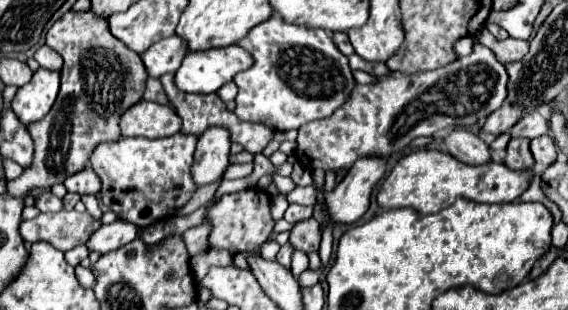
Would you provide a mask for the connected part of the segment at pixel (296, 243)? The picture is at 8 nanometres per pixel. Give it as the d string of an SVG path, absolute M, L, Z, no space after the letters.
M311 218L311 222L299 222L299 226L293 226L291 230L291 246L293 250L301 250L305 254L317 252L321 242L319 222Z

